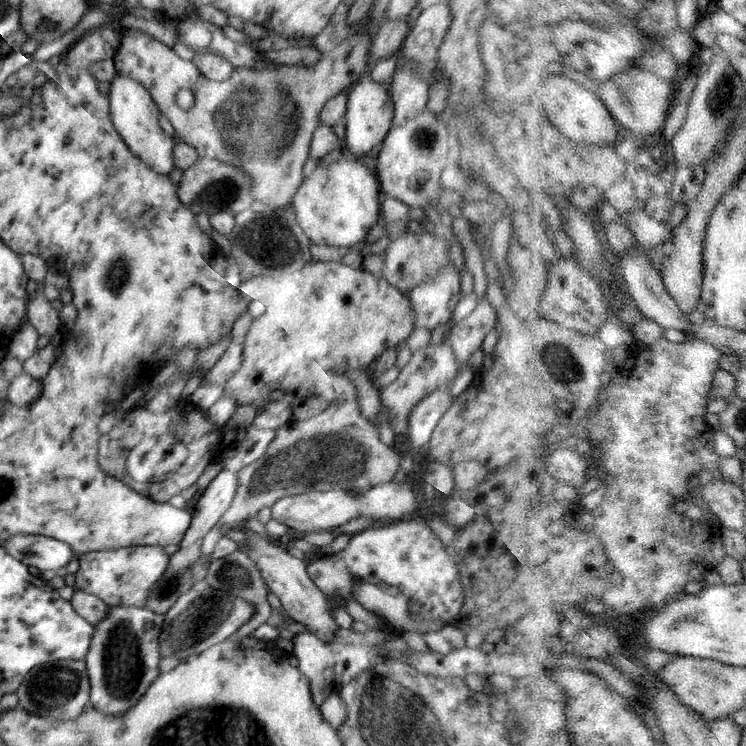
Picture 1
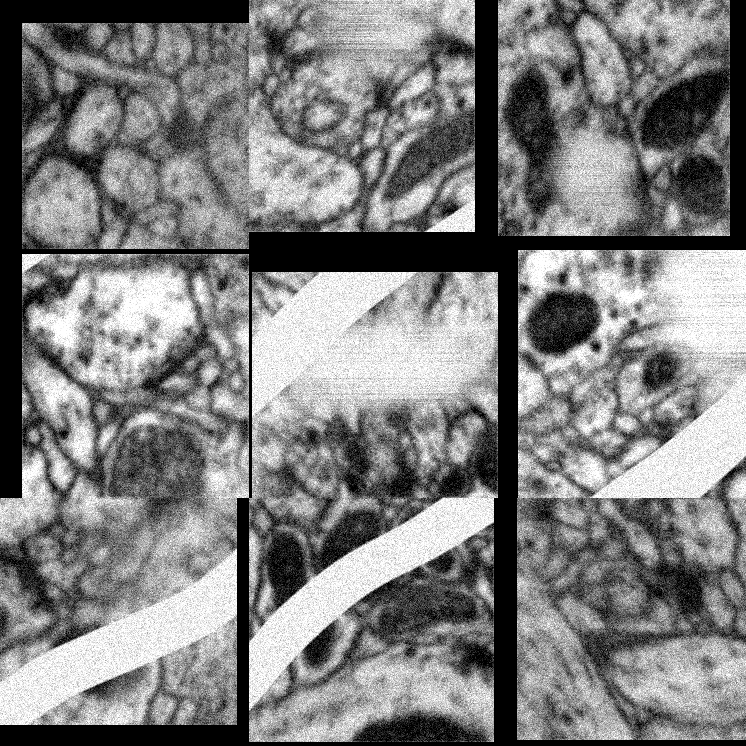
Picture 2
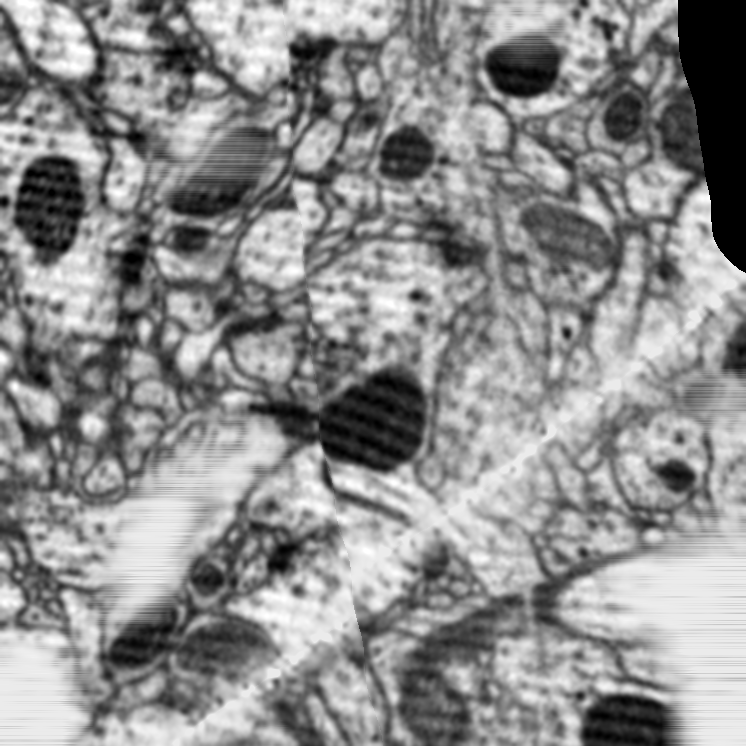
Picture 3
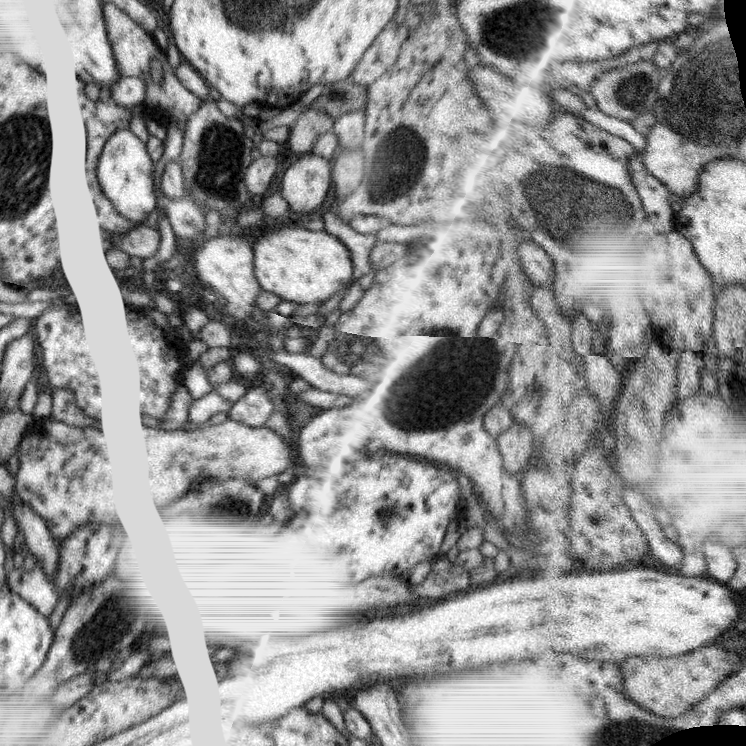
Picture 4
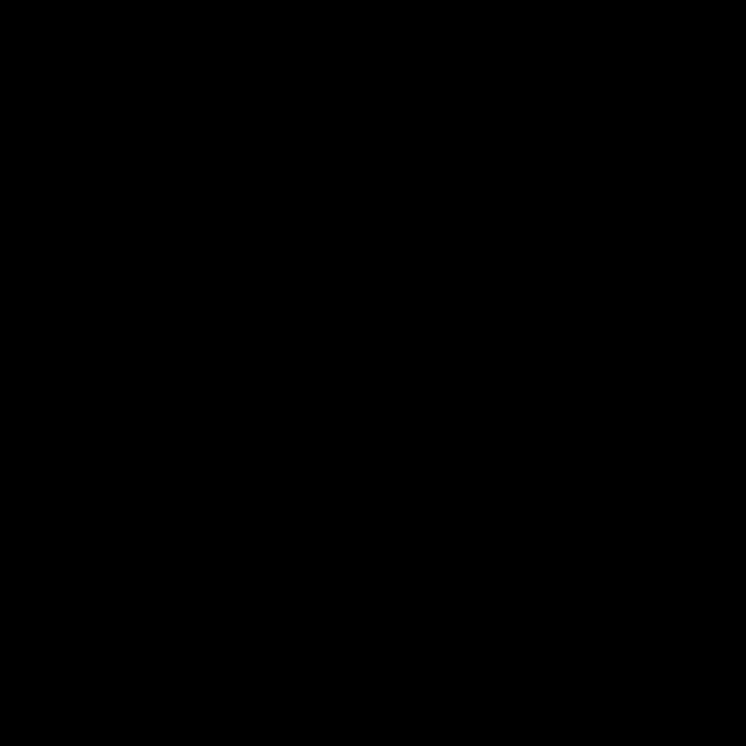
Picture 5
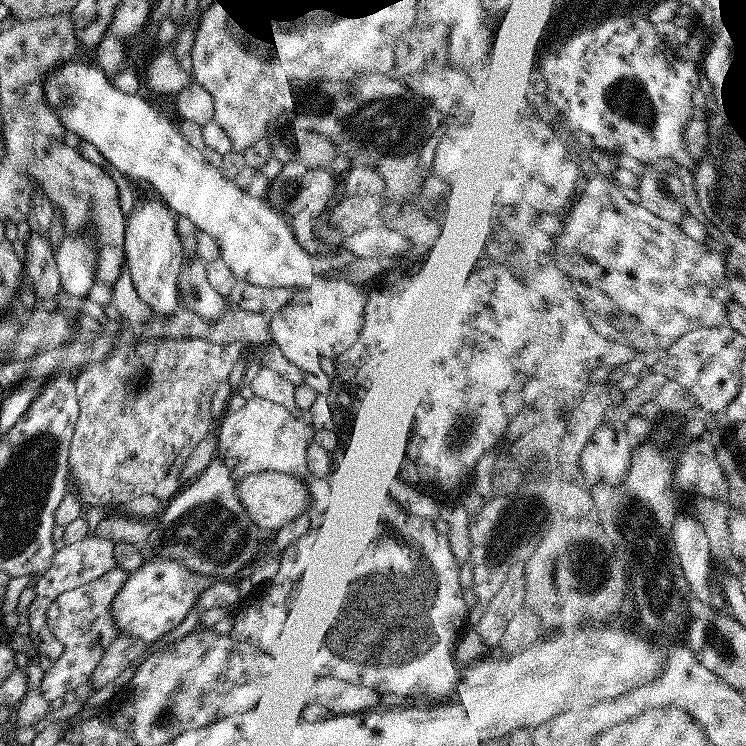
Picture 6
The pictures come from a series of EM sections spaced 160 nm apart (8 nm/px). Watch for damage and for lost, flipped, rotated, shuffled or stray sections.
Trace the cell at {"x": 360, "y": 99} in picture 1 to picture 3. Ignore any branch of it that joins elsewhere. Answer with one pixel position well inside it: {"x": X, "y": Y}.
{"x": 322, "y": 138}

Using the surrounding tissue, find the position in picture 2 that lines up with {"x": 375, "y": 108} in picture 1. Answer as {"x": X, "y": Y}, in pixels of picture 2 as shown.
{"x": 112, "y": 103}

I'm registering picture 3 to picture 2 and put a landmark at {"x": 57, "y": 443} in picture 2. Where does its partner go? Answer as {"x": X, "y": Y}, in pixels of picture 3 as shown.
{"x": 319, "y": 695}

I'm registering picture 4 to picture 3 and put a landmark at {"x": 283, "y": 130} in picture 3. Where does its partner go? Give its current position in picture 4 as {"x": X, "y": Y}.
{"x": 261, "y": 134}

